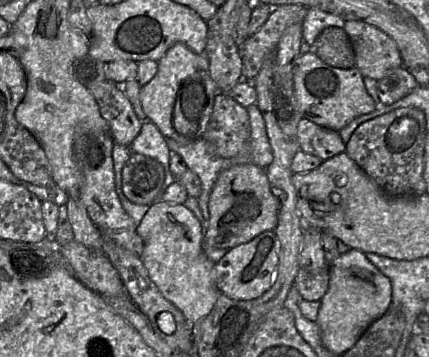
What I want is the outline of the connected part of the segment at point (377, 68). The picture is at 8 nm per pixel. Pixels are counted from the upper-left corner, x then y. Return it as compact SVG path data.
M345 21L343 29L348 35L356 67L363 77L379 81L394 68L403 66L396 42L385 32L363 21Z

